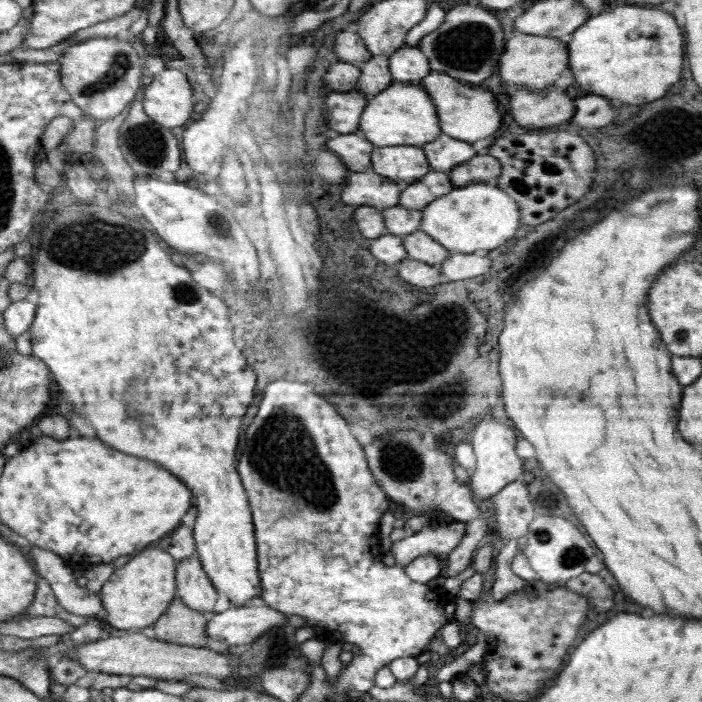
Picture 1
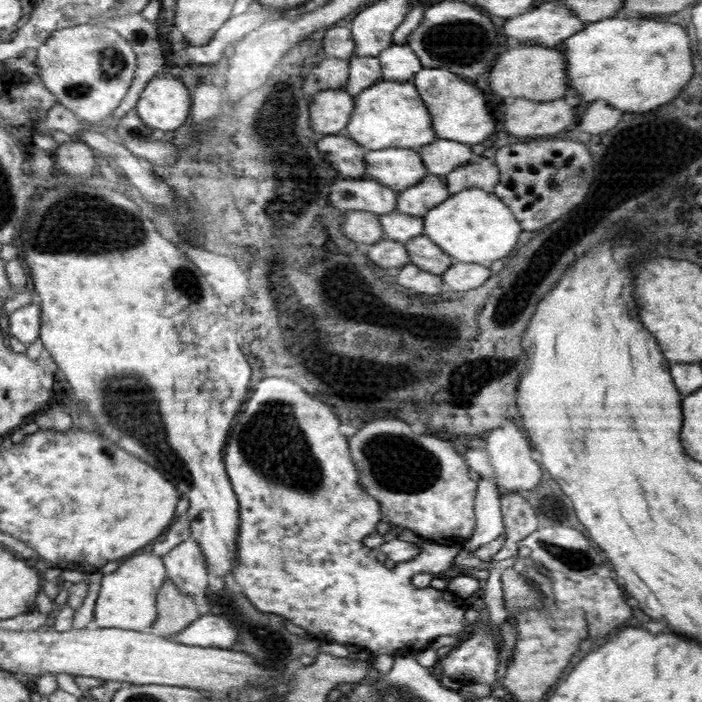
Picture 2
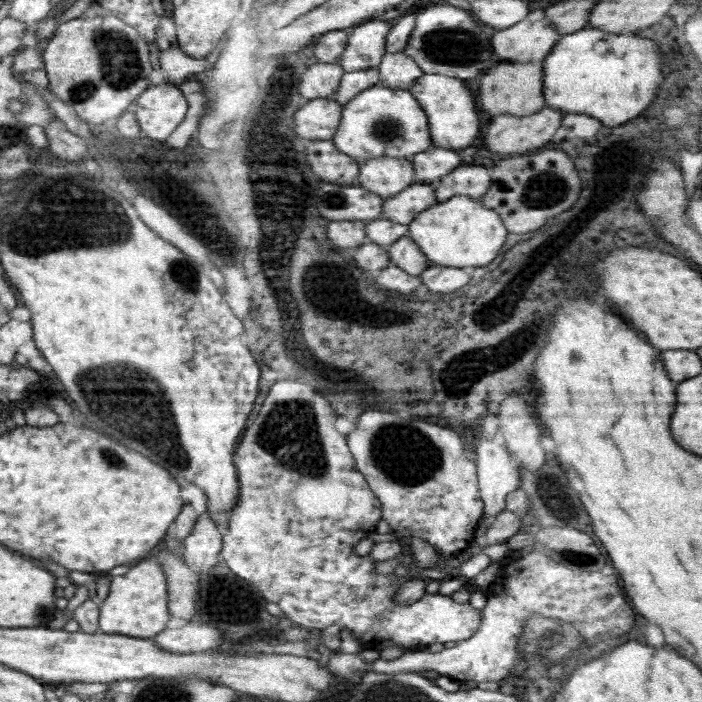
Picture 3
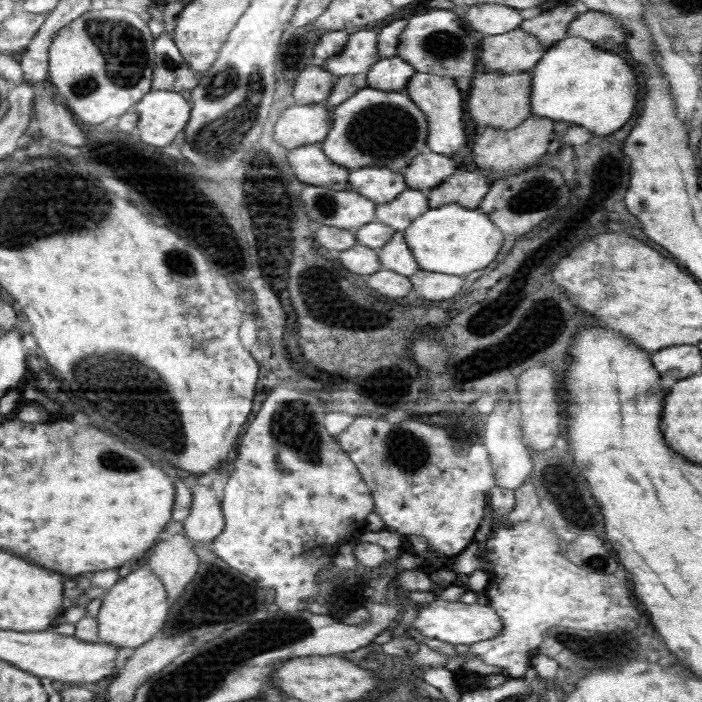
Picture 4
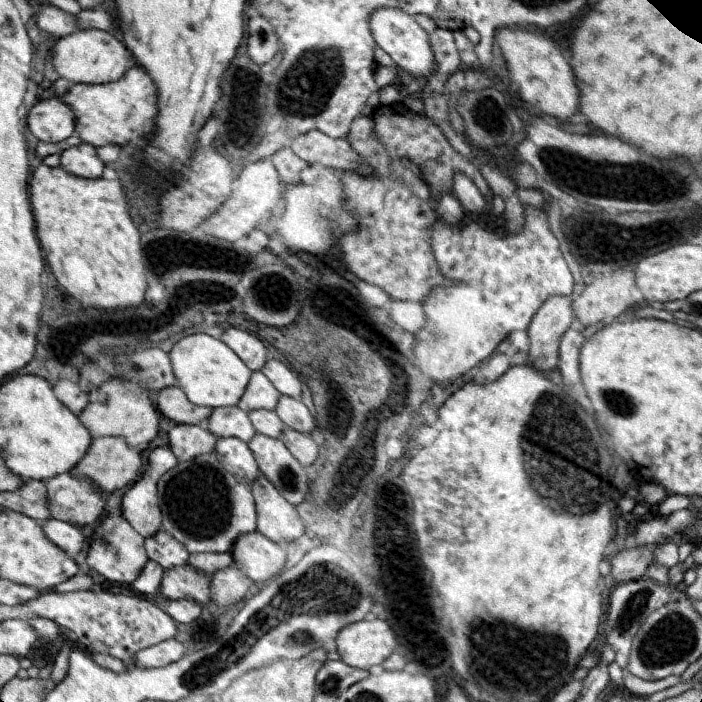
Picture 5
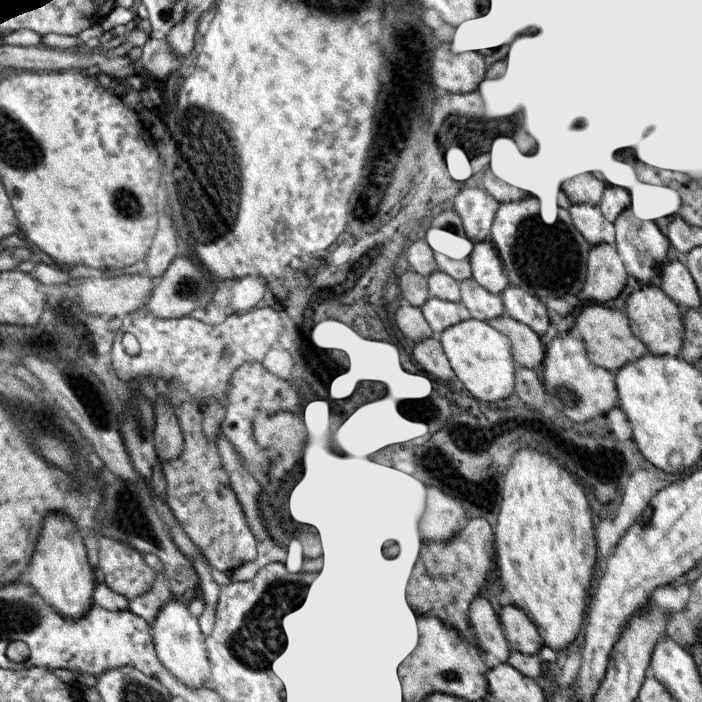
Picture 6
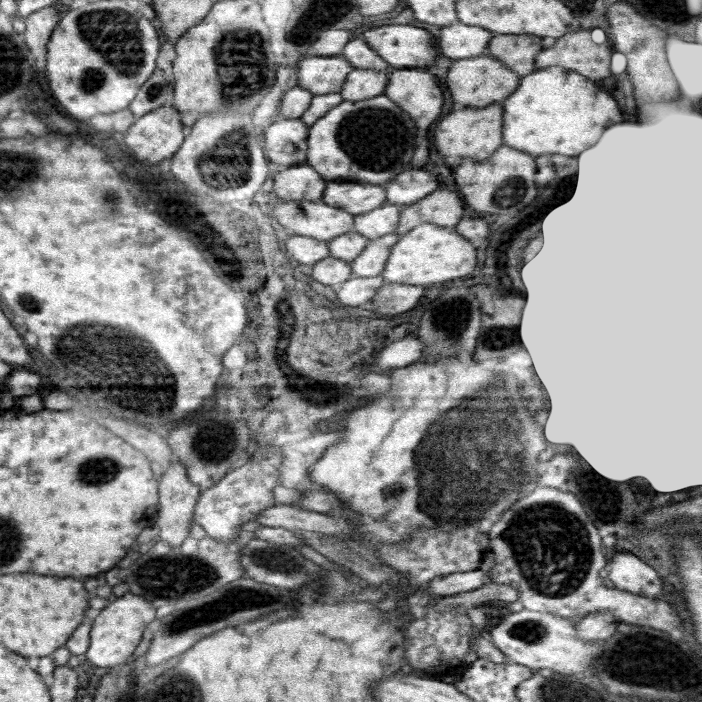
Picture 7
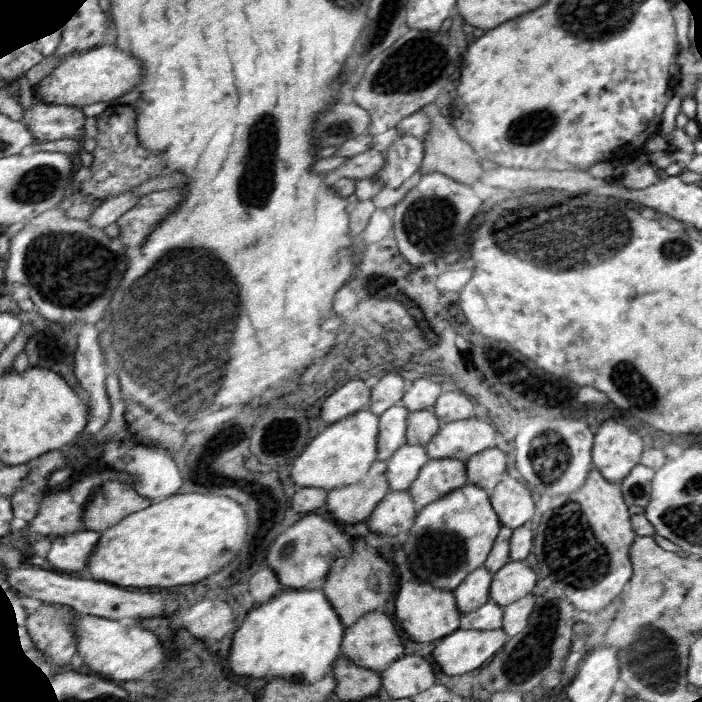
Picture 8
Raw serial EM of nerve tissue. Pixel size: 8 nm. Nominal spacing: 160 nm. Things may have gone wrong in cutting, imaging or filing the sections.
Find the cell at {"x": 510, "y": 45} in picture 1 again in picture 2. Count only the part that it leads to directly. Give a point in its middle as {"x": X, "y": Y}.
{"x": 532, "y": 72}

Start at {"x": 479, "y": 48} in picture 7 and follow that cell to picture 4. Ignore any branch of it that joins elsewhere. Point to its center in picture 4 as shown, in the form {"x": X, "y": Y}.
{"x": 490, "y": 20}

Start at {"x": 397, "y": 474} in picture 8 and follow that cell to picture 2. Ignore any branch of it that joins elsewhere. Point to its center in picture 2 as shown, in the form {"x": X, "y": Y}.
{"x": 418, "y": 201}

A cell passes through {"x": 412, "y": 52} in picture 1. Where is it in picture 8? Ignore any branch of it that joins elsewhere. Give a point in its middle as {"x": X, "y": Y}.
{"x": 473, "y": 591}

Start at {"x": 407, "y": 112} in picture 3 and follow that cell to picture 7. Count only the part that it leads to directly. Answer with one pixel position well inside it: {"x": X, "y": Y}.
{"x": 369, "y": 142}

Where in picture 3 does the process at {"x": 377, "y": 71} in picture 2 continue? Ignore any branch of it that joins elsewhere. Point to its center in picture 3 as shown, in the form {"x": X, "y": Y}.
{"x": 353, "y": 83}

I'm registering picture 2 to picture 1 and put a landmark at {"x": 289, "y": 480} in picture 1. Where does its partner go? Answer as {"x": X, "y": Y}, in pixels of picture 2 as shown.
{"x": 275, "y": 479}

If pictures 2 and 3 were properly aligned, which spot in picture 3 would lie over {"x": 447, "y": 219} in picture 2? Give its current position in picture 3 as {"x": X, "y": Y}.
{"x": 437, "y": 218}

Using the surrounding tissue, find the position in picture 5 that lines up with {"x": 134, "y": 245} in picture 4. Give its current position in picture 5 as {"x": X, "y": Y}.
{"x": 465, "y": 563}

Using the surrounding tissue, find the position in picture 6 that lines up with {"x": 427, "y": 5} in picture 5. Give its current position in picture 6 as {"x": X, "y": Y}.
{"x": 133, "y": 635}

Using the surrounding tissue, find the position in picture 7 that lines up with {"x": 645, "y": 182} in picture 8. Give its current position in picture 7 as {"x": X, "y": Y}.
{"x": 19, "y": 371}

